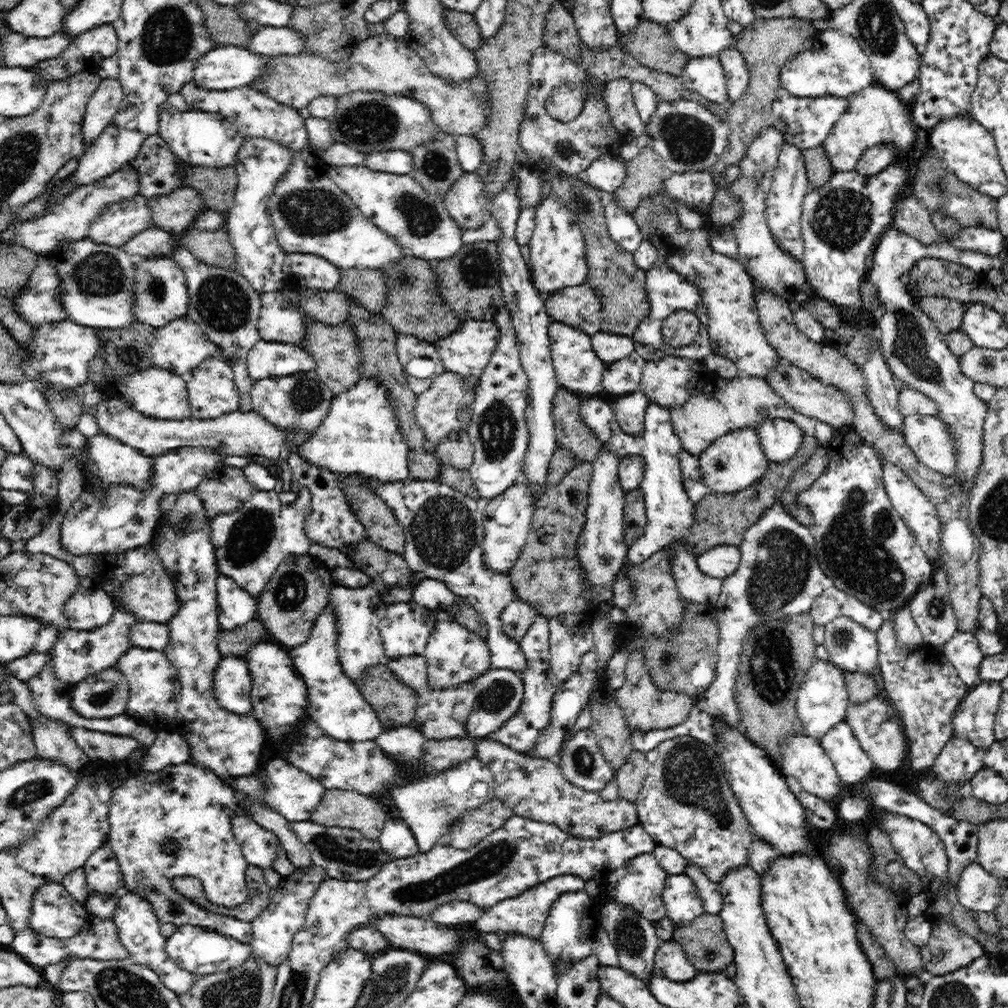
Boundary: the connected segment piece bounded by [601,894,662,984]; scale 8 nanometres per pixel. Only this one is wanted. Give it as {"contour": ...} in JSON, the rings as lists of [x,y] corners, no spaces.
{"contour":[[[603,894],[602,924],[607,930],[610,942],[616,947],[618,953],[618,966],[626,973],[648,984],[654,972],[654,957],[658,945],[662,942],[657,935],[655,923],[641,916],[630,906],[621,906],[614,902],[610,896]]]}

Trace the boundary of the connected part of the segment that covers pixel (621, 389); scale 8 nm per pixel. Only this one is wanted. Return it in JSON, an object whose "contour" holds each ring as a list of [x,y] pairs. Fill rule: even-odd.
{"contour":[[[637,350],[626,359],[609,363],[603,375],[603,391],[618,396],[639,391],[643,364],[644,360]]]}

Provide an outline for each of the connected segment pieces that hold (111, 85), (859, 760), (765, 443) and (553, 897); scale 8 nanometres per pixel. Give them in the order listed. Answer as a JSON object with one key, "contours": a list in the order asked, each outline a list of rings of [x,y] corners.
{"contours":[[[[117,78],[102,79],[86,105],[81,122],[84,144],[96,140],[113,121],[122,102],[123,90]]],[[[845,720],[830,728],[819,742],[846,785],[863,782],[876,767]]],[[[782,418],[765,421],[755,432],[771,463],[781,463],[795,456],[805,436],[796,424]]],[[[575,875],[558,876],[551,880],[546,880],[546,882],[542,882],[530,888],[530,890],[526,890],[526,892],[515,896],[515,898],[508,898],[502,900],[502,902],[498,902],[490,910],[486,910],[481,915],[481,918],[471,924],[471,926],[474,930],[482,932],[482,934],[516,932],[522,936],[529,936],[530,938],[541,940],[545,922],[550,914],[550,908],[558,900],[558,896],[564,894],[564,892],[584,890],[586,881]]]]}

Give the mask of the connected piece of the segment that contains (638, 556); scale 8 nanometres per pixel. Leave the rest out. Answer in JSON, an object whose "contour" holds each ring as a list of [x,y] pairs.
{"contour":[[[597,396],[581,400],[581,412],[584,423],[597,435],[602,446],[612,451],[618,460],[628,455],[638,455],[644,459],[644,476],[639,489],[645,499],[647,523],[635,543],[627,550],[624,564],[613,580],[613,600],[610,607],[626,608],[632,598],[634,589],[630,585],[630,579],[626,577],[628,566],[640,564],[650,558],[655,552],[670,546],[674,542],[687,540],[691,535],[694,524],[695,505],[689,500],[686,489],[682,484],[682,471],[680,471],[680,452],[683,448],[680,440],[674,435],[671,424],[670,411],[660,408],[658,403],[649,404],[645,413],[645,426],[639,436],[630,436],[616,423],[613,409]]]}

